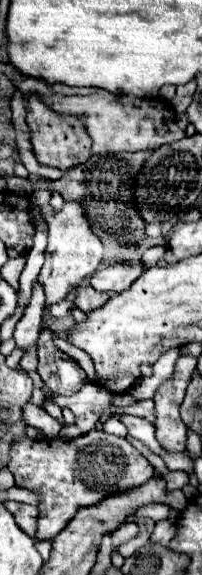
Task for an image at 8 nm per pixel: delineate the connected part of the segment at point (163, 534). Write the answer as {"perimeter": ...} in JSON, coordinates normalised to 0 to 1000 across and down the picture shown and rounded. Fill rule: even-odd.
{"perimeter":[[[807,904],[807,908],[777,908],[767,911],[767,922],[757,922],[757,929],[748,929],[748,943],[777,943],[777,946],[797,946],[797,950],[827,950],[837,946],[837,939],[866,932],[866,925],[876,925],[876,918],[847,911],[847,908],[827,908],[827,904]]]}

